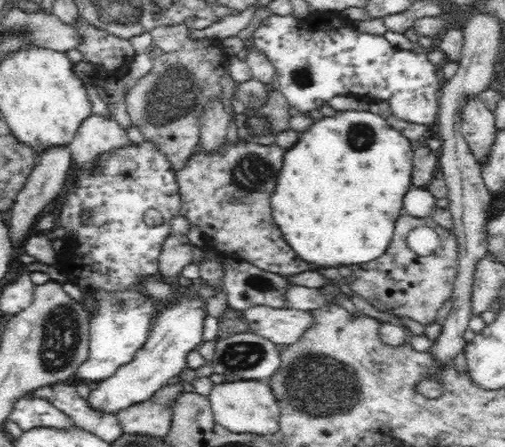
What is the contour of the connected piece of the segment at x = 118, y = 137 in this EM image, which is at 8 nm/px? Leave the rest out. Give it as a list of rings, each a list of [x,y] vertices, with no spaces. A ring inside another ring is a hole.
[[[91,113],[82,123],[68,146],[76,168],[94,172],[100,157],[130,143],[125,127],[110,113],[105,116]]]

